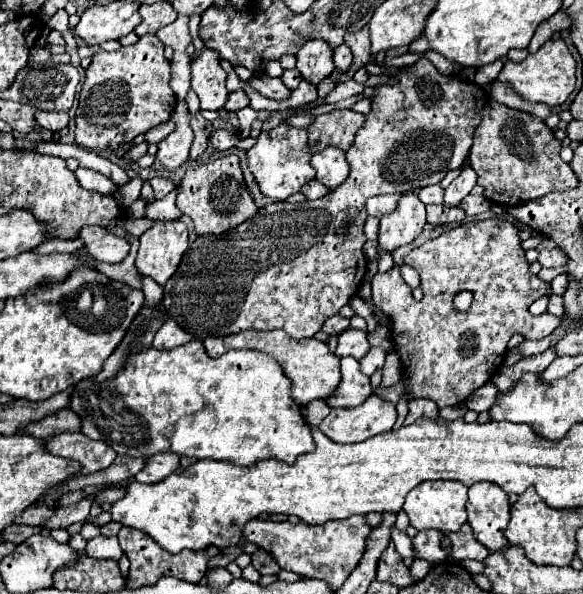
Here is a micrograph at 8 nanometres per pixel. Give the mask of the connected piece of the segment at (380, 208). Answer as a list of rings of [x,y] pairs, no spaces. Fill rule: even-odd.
[[[377,195],[377,197],[367,199],[367,203],[365,203],[367,215],[369,217],[383,217],[383,215],[391,213],[397,205],[397,199],[399,199],[399,195]]]

